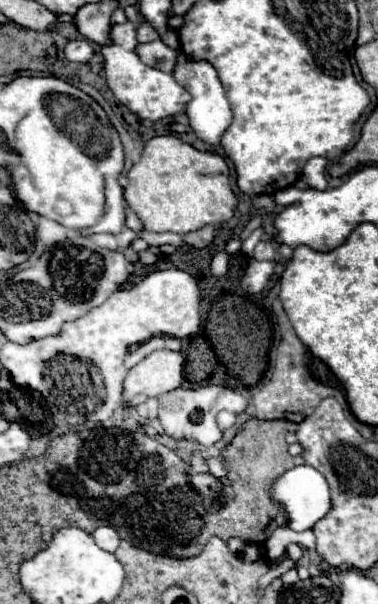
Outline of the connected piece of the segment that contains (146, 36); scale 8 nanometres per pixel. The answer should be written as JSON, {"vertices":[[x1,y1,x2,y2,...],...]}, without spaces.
{"vertices":[[142,22,142,26,138,28,138,42,154,42,158,40,158,32,154,32,154,28,150,28,150,24]]}

